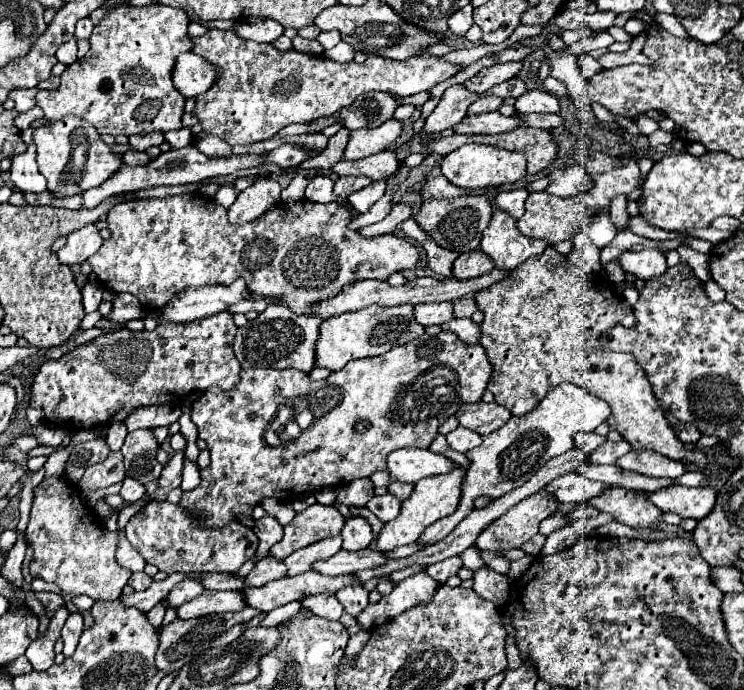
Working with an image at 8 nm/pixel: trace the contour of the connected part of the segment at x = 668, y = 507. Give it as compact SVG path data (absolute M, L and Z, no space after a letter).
M670 485L666 489L654 491L650 501L668 513L676 513L682 519L704 519L716 503L716 491L708 485L704 487L682 487Z

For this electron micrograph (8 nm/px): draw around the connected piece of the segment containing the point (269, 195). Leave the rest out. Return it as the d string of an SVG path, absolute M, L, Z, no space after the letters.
M266 177L258 179L254 185L244 189L236 203L228 209L228 219L232 225L244 225L266 213L272 205L280 203L280 185Z

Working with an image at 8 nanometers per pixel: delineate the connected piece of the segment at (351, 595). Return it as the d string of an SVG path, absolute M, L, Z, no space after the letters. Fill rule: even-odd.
M362 585L342 587L342 591L338 591L336 599L342 603L342 607L344 607L346 613L350 613L350 615L356 617L368 605L368 591Z

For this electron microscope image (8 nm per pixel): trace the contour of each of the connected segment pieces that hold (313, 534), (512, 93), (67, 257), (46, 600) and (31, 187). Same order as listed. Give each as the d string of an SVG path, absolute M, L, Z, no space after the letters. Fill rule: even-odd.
M320 503L310 505L306 511L298 513L292 523L284 527L284 537L270 549L274 559L286 559L294 551L312 545L320 539L338 535L344 527L344 517L336 507L326 507Z
M513 77L501 84L494 86L494 89L490 89L486 95L494 93L494 95L505 99L512 97L517 99L520 95L523 95L527 91L526 84L518 77Z
M86 225L82 229L66 235L66 245L56 255L58 255L60 263L64 263L64 265L84 263L100 249L100 245L102 245L102 237L98 233L98 227Z
M36 593L36 597L38 597L38 601L44 603L44 607L48 611L58 611L58 607L66 605L64 599L60 595L56 595L56 593Z
M30 143L24 153L12 157L10 179L24 193L42 193L42 191L46 191L46 179L40 175L38 165L36 165L36 147L34 147L34 143Z

